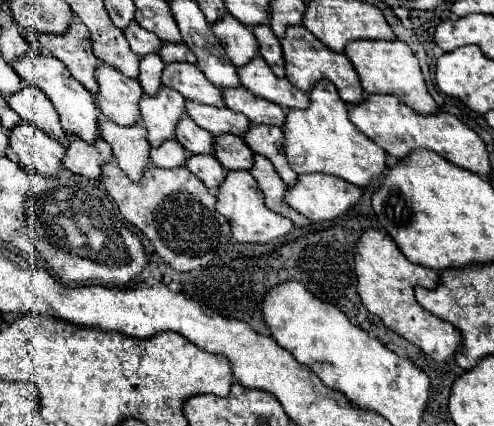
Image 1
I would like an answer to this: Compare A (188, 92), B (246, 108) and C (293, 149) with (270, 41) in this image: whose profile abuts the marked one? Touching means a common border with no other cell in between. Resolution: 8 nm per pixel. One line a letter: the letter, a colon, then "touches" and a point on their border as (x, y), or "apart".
A: apart
B: apart
C: apart

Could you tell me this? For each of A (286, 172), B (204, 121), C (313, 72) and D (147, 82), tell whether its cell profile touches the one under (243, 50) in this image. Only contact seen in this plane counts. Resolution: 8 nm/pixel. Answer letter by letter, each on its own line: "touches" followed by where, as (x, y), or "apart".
A: apart
B: apart
C: apart
D: apart

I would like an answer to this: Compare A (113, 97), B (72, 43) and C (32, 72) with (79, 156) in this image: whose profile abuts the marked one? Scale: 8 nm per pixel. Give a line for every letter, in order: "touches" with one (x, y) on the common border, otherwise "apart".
A: apart
B: apart
C: touches (81, 138)

